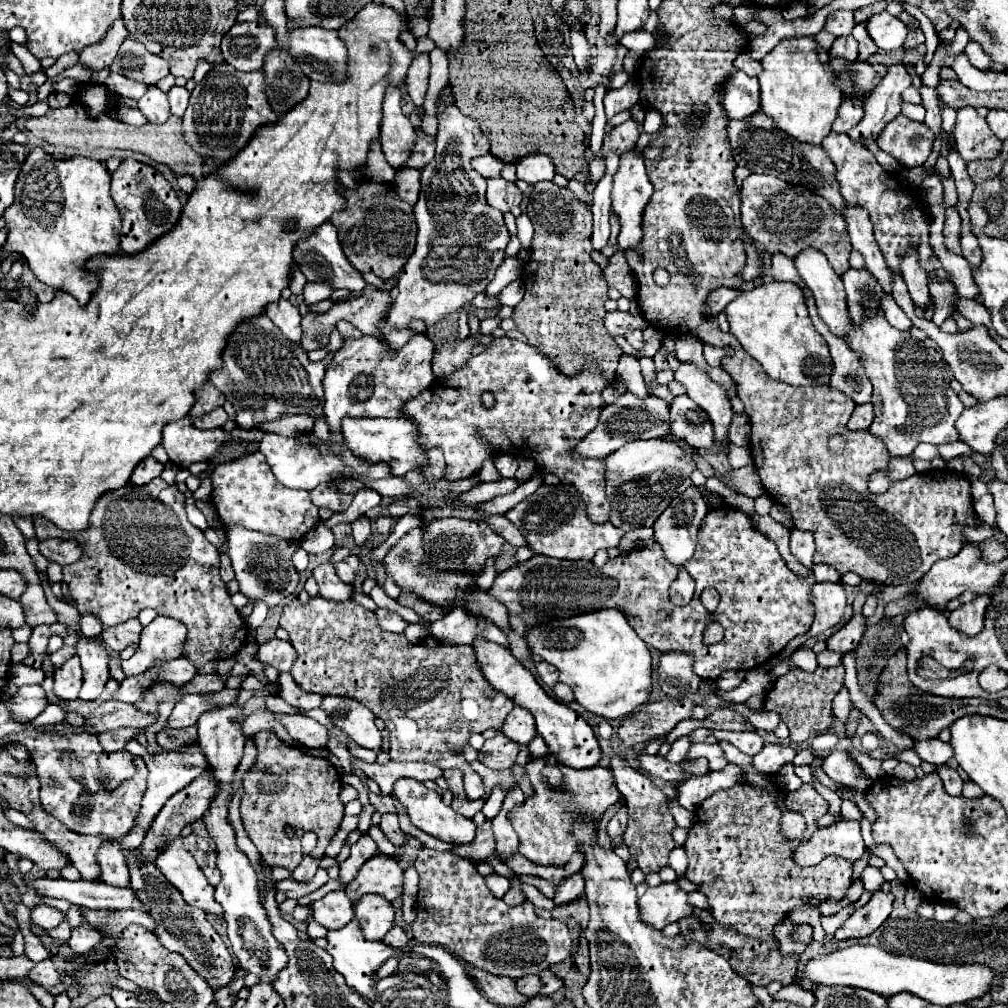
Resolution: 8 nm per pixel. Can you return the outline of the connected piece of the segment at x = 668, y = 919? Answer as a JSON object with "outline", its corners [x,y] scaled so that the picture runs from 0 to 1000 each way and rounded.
{"outline":[[[658,875],[634,891],[636,913],[652,923],[658,923],[662,917],[674,915],[676,911],[688,905],[688,897],[682,893],[682,885],[674,881],[672,875]]]}

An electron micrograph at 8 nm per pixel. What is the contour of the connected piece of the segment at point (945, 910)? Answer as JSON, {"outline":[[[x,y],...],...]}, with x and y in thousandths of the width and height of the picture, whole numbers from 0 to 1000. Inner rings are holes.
{"outline":[[[930,895],[928,897],[928,907],[926,907],[926,911],[930,913],[930,915],[939,915],[939,913],[945,913],[945,909],[951,905],[951,901],[947,899],[947,897],[943,897],[943,895]]]}

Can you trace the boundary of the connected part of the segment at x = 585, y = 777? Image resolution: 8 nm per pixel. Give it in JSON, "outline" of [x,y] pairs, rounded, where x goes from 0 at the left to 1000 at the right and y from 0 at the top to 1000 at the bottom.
{"outline":[[[529,754],[523,758],[523,768],[527,772],[527,778],[531,782],[531,790],[523,792],[519,800],[505,806],[505,813],[517,833],[515,845],[525,851],[527,855],[535,859],[561,859],[568,845],[572,845],[572,835],[566,829],[566,817],[572,810],[580,810],[592,817],[598,804],[602,804],[606,798],[618,796],[616,786],[612,784],[608,770],[602,762],[590,760],[584,764],[570,764],[557,760],[557,766],[561,768],[561,782],[549,784],[541,774],[537,774],[537,764],[541,762],[539,754]]]}

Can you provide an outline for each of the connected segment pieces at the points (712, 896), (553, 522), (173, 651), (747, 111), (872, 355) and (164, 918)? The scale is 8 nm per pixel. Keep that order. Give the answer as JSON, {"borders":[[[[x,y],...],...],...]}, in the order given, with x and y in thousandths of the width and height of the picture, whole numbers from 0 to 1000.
{"borders":[[[[733,776],[721,784],[715,784],[703,790],[691,804],[691,815],[684,823],[684,831],[680,835],[680,845],[684,851],[682,873],[693,877],[695,885],[701,889],[705,897],[707,911],[737,929],[751,931],[757,935],[771,935],[767,929],[769,917],[779,913],[779,909],[797,897],[814,897],[814,895],[832,895],[840,881],[844,879],[846,857],[842,853],[822,849],[811,859],[795,861],[787,857],[787,841],[793,833],[783,833],[775,827],[775,802],[769,798],[767,790],[753,780],[745,780],[743,776]]],[[[539,480],[531,490],[523,492],[511,504],[501,510],[521,532],[523,542],[531,550],[555,554],[555,556],[586,556],[594,544],[608,544],[614,540],[618,526],[606,518],[588,520],[578,508],[578,496],[568,482]]],[[[156,611],[140,627],[138,645],[127,655],[122,655],[120,663],[124,671],[140,669],[148,663],[152,655],[172,655],[180,649],[186,633],[186,623],[174,613]]],[[[729,71],[725,75],[717,89],[717,107],[721,109],[723,117],[739,117],[749,111],[753,111],[755,105],[755,91],[751,77],[741,75],[739,71]]],[[[862,310],[856,313],[856,321],[850,323],[846,321],[842,333],[840,333],[840,341],[854,353],[856,363],[860,373],[866,379],[866,403],[868,403],[868,417],[862,423],[862,429],[866,433],[870,433],[872,437],[876,437],[880,448],[884,454],[900,454],[906,450],[908,442],[914,438],[922,438],[922,440],[938,440],[938,438],[947,438],[949,435],[949,427],[947,427],[947,417],[955,407],[953,397],[949,395],[949,391],[945,389],[945,385],[941,383],[943,379],[943,369],[939,365],[939,361],[936,359],[934,349],[920,345],[914,337],[906,335],[902,329],[894,329],[890,325],[886,325],[878,312],[872,310],[870,313],[864,313]]],[[[138,843],[124,845],[124,851],[128,855],[130,881],[134,883],[134,889],[146,899],[146,907],[152,913],[156,913],[154,927],[156,927],[156,933],[160,933],[160,938],[170,944],[176,944],[184,952],[188,952],[189,960],[195,962],[195,966],[201,968],[211,982],[225,978],[233,966],[233,956],[231,956],[231,950],[229,950],[223,935],[219,933],[219,929],[213,925],[213,921],[203,911],[203,905],[184,897],[178,883],[172,881],[172,877],[168,877],[164,873],[164,869],[158,865],[158,861],[154,857],[138,855]]]]}

